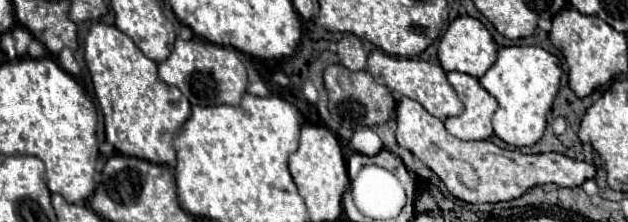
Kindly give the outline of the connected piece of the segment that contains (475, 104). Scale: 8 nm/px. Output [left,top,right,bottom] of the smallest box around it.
[444,73,498,141]

